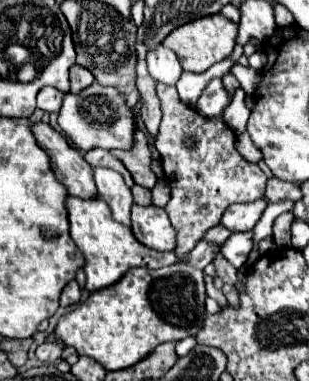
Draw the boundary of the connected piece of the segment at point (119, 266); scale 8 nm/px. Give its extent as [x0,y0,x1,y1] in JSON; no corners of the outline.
[65,195,177,291]

